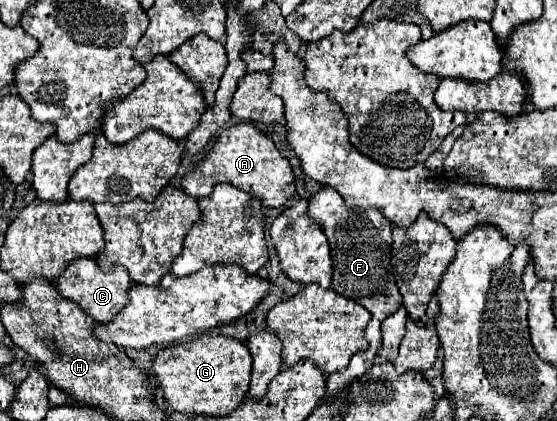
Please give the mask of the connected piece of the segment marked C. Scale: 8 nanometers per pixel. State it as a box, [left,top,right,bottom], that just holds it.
[57,258,131,322]

